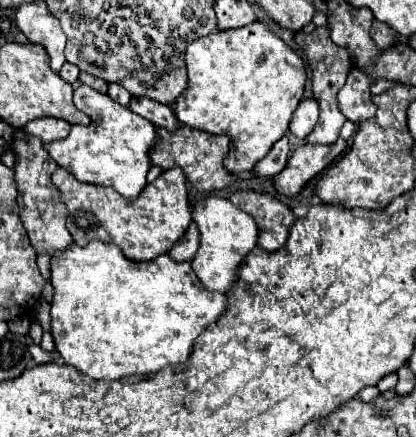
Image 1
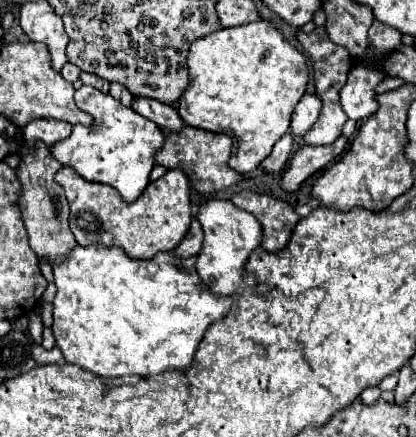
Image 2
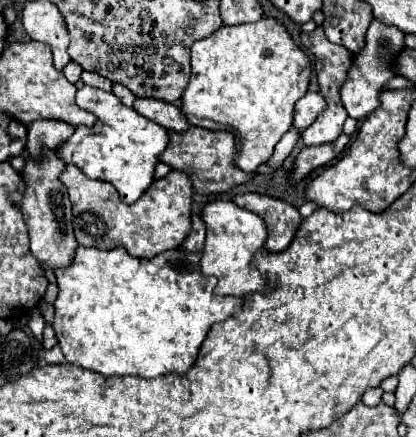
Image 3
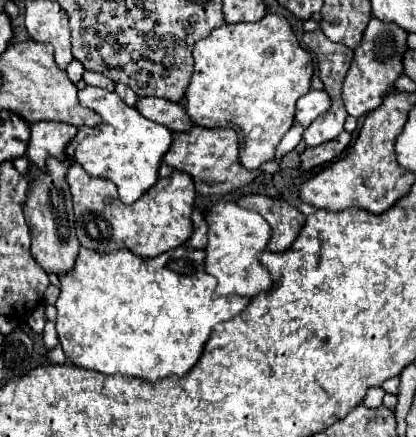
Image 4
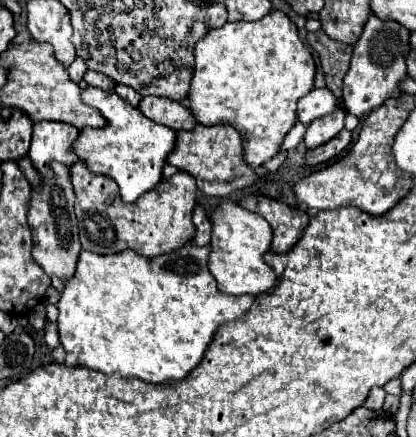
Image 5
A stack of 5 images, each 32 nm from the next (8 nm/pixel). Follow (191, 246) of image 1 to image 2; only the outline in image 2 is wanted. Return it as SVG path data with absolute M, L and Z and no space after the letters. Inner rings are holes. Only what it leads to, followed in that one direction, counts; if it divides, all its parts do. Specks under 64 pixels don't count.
M194 218L192 224L190 224L190 230L188 234L182 238L182 242L174 248L174 254L176 256L196 256L200 252L200 246L202 246L202 230L200 230L200 224L196 224L198 220Z

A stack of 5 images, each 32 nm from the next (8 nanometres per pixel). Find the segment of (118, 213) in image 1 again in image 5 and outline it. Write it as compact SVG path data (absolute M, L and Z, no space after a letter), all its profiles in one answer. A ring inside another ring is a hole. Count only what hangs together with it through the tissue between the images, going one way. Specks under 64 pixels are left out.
M82 162L72 164L70 180L76 194L74 210L84 250L96 254L116 254L130 248L140 256L156 258L184 246L194 238L196 230L192 224L192 210L196 206L196 182L186 172L176 172L172 178L162 180L134 204L124 204L118 194L118 184L106 176L88 172Z

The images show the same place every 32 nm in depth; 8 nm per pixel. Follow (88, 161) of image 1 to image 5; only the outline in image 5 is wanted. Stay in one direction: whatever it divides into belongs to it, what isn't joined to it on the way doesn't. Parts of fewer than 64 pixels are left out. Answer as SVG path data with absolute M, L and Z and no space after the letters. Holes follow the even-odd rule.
M88 86L82 90L84 104L98 108L106 120L104 128L82 128L72 150L78 154L78 160L84 162L92 174L102 174L112 178L124 202L134 202L140 194L152 190L162 180L162 166L166 164L166 156L174 148L176 132L148 120L138 108L130 106L116 92L106 92L100 88Z

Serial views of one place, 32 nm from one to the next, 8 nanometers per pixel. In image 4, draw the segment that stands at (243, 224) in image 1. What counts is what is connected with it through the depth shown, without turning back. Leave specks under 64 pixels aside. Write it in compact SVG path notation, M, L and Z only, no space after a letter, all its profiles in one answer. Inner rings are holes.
M216 202L206 212L208 222L208 244L206 244L206 258L204 258L204 270L218 278L216 292L228 296L256 296L258 292L264 292L272 286L272 278L268 270L264 270L258 262L258 252L266 250L266 244L270 240L270 228L266 220L246 208L240 208L234 202Z

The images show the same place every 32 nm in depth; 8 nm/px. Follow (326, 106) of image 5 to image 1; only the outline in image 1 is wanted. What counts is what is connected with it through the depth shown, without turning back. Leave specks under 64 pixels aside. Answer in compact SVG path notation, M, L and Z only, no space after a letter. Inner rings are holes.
M314 98L302 100L302 102L298 104L294 116L292 116L290 132L292 132L296 138L304 140L304 138L312 132L314 124L316 124L316 116L318 116L318 104L316 104L316 100L314 100Z

